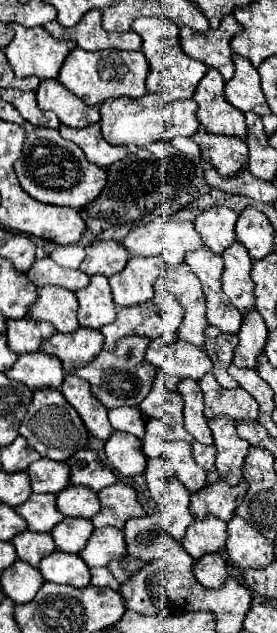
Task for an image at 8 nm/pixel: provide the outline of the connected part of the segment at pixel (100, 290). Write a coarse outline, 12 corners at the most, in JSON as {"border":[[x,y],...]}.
{"border":[[108,279],[76,291],[78,321],[100,329],[116,317]]}

